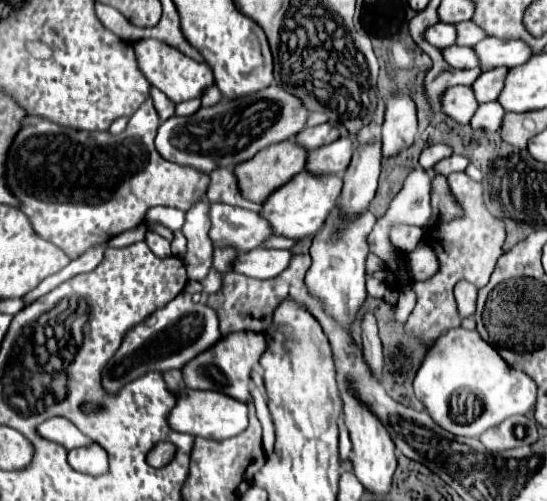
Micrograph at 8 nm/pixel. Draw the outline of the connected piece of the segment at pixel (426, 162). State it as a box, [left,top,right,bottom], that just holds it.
[420,143,454,169]

